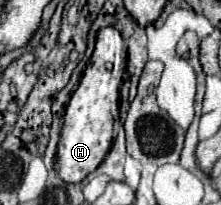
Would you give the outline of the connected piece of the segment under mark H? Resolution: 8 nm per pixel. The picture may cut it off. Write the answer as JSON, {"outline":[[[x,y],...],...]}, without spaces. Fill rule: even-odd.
{"outline":[[[106,27],[98,31],[96,49],[86,65],[80,85],[70,97],[64,113],[64,125],[60,133],[56,171],[66,183],[84,181],[106,157],[114,139],[114,121],[118,119],[118,99],[122,73],[126,69],[126,45],[118,29]]]}

